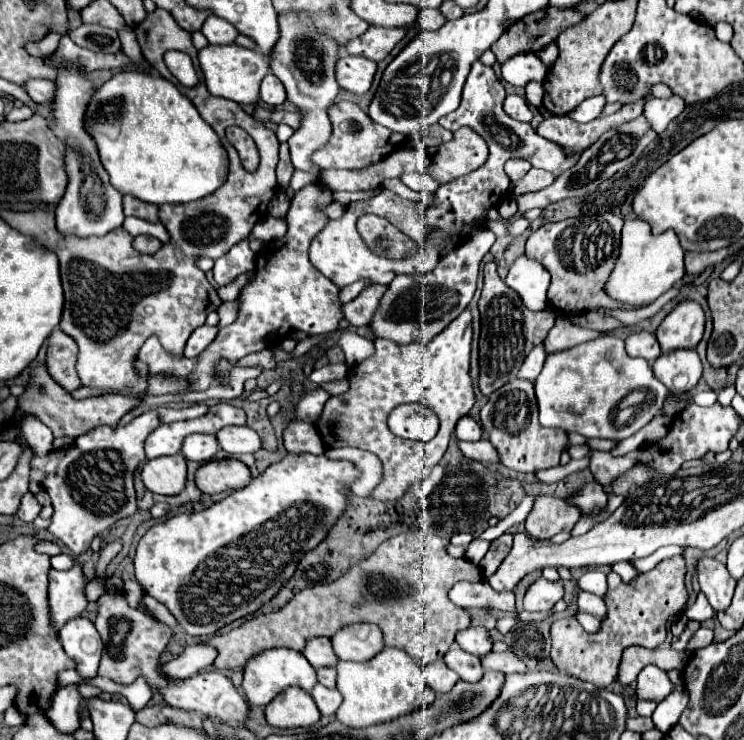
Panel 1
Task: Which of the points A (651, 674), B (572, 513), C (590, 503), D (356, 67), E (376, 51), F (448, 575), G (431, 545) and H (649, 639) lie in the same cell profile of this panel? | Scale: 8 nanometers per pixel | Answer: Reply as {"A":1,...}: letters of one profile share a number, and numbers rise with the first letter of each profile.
{"A":1,"B":2,"C":3,"D":4,"E":5,"F":6,"G":6,"H":7}

